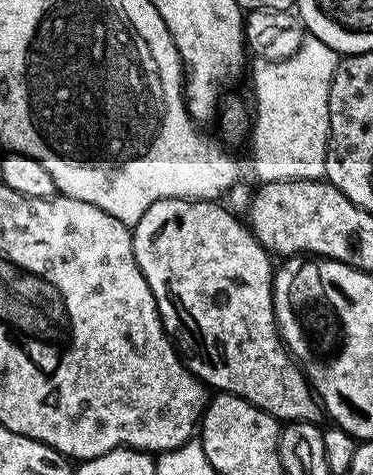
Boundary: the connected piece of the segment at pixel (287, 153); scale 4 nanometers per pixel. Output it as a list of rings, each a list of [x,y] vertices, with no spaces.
[[[306,36],[299,44],[295,56],[278,62],[254,61],[253,98],[257,101],[257,114],[251,118],[251,133],[247,139],[249,146],[249,166],[258,183],[279,180],[315,180],[325,178],[325,157],[329,143],[329,93],[331,80],[337,71],[339,55],[336,50],[323,44],[323,40]]]

